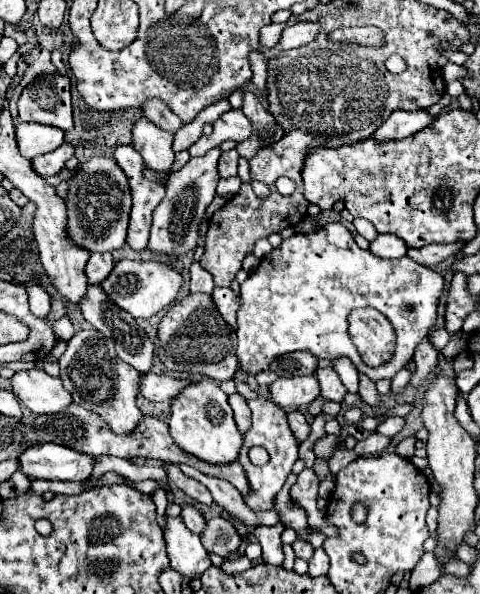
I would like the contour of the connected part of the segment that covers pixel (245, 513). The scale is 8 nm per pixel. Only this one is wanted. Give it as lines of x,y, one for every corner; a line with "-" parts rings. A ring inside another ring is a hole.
180,464
180,468
182,468
182,472
184,472
186,476
196,478
196,480
202,482
204,486
208,486
208,490
210,490
212,496
214,496
214,502
220,504
234,520
240,520
242,524
252,526
252,528
262,526
262,524
274,526
274,524
278,522
278,514
276,514
274,510
258,510
258,512
250,510
250,508
246,506
244,496
242,496
234,486
230,486
230,482
220,480
220,478
212,478
212,476
206,476
206,474
202,474
200,470
190,468
190,466
186,466
186,464

